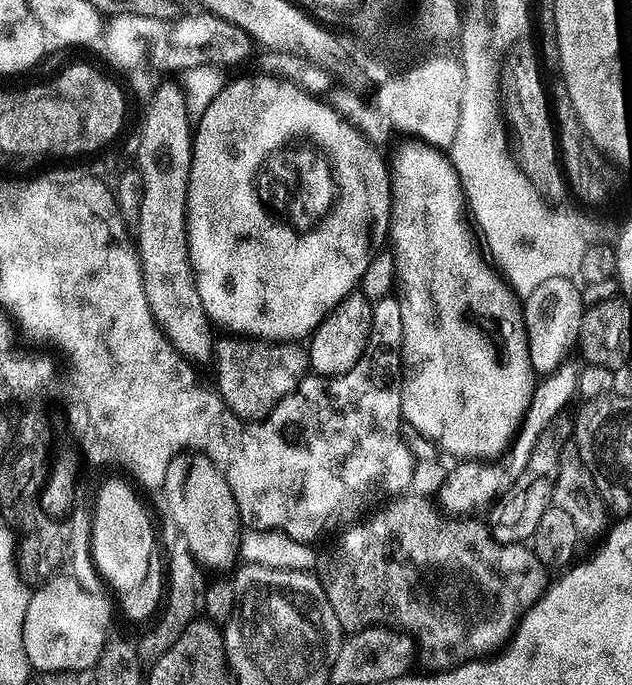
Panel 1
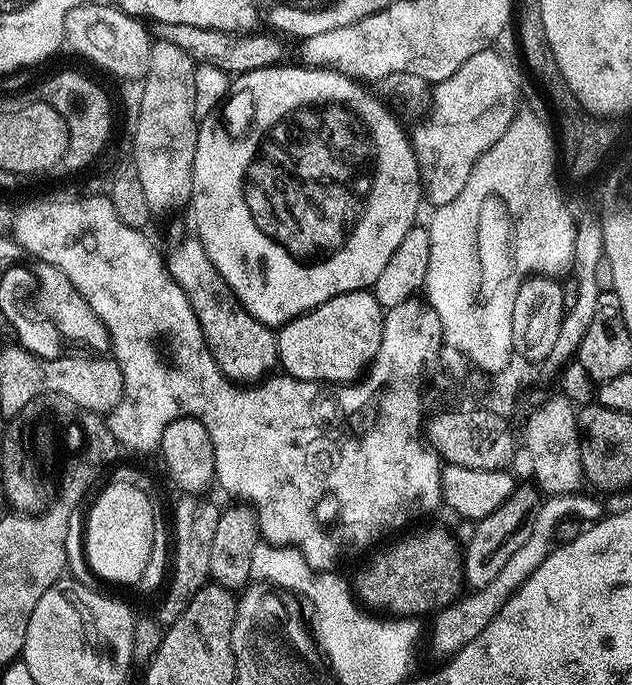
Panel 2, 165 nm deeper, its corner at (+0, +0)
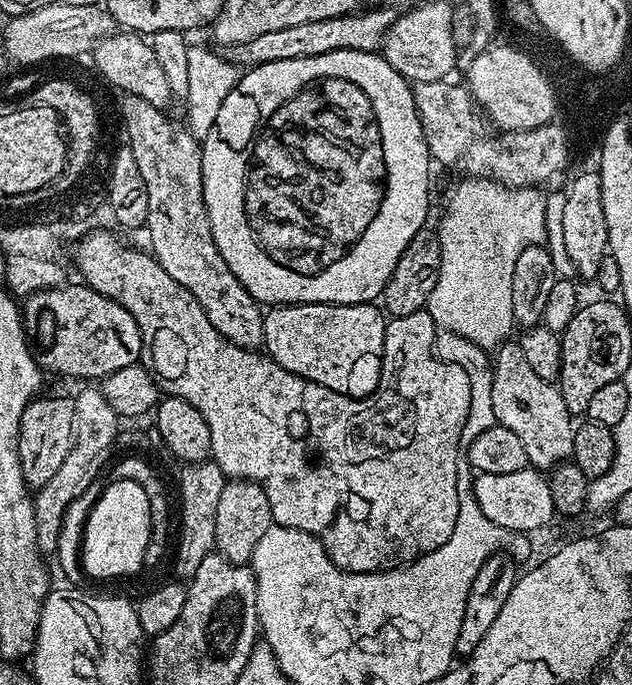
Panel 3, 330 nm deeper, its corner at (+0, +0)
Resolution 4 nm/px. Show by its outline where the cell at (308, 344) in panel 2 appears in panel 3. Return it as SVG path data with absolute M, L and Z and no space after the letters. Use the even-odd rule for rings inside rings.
M375 303L272 306L264 312L264 348L290 374L337 392L346 388L350 366L360 354L384 350L385 327L385 313Z

